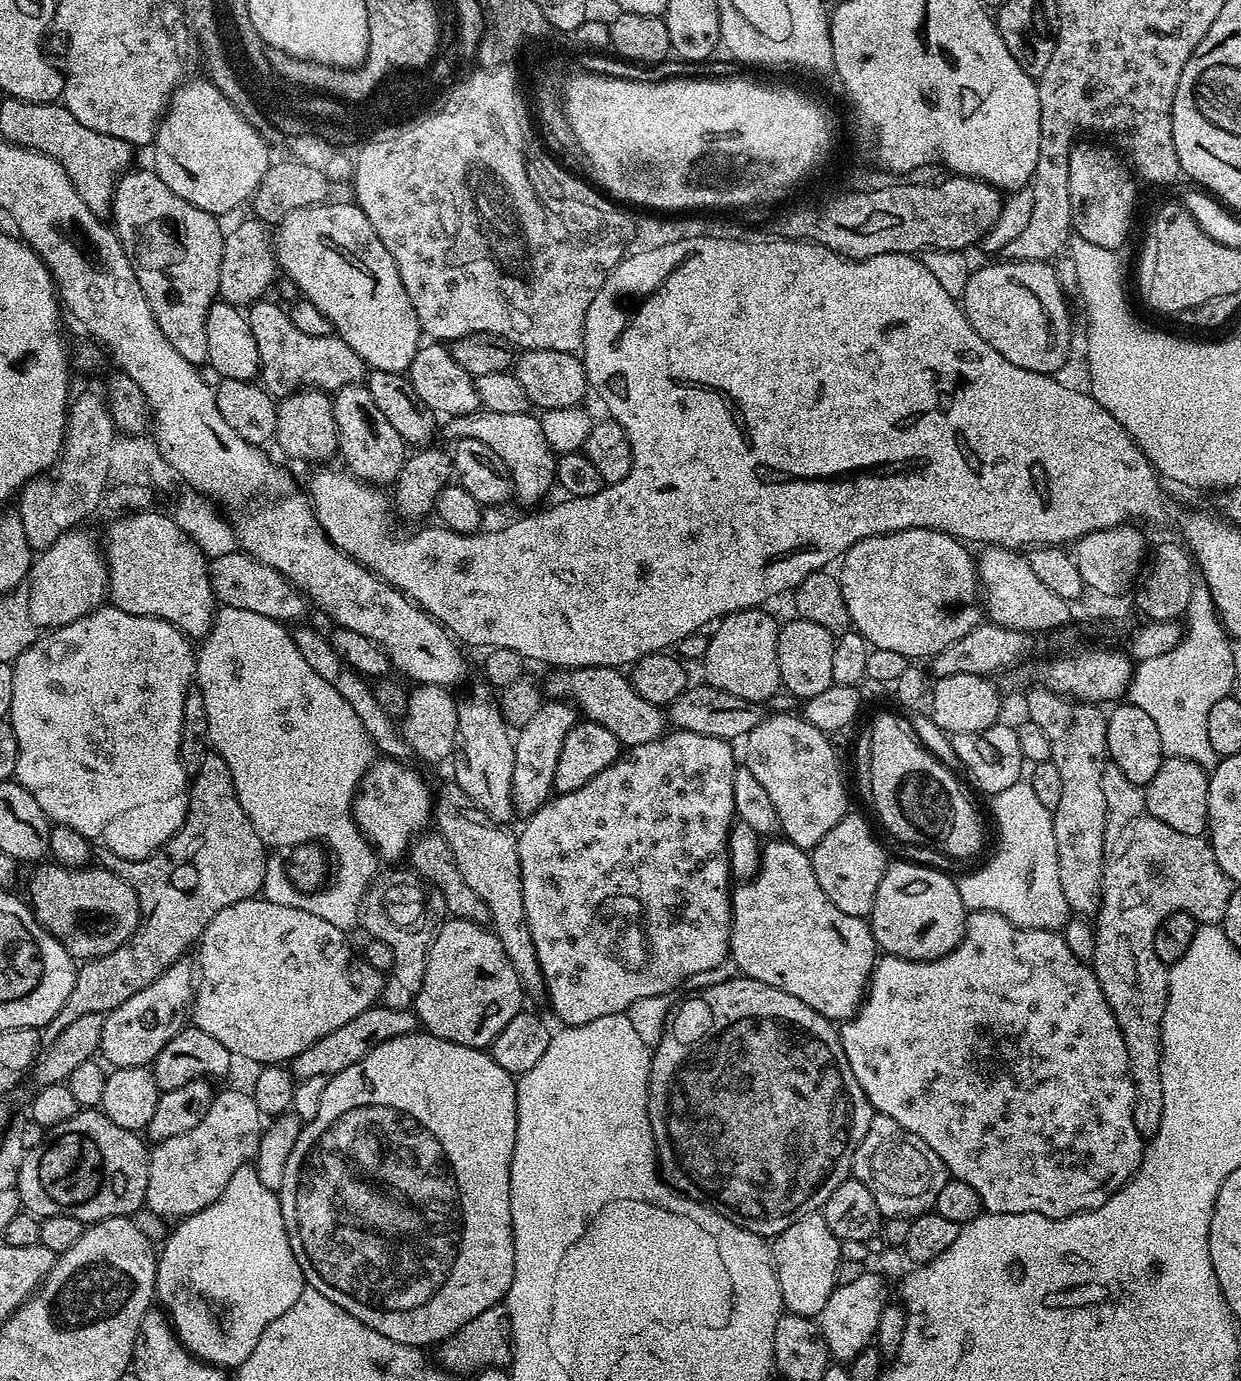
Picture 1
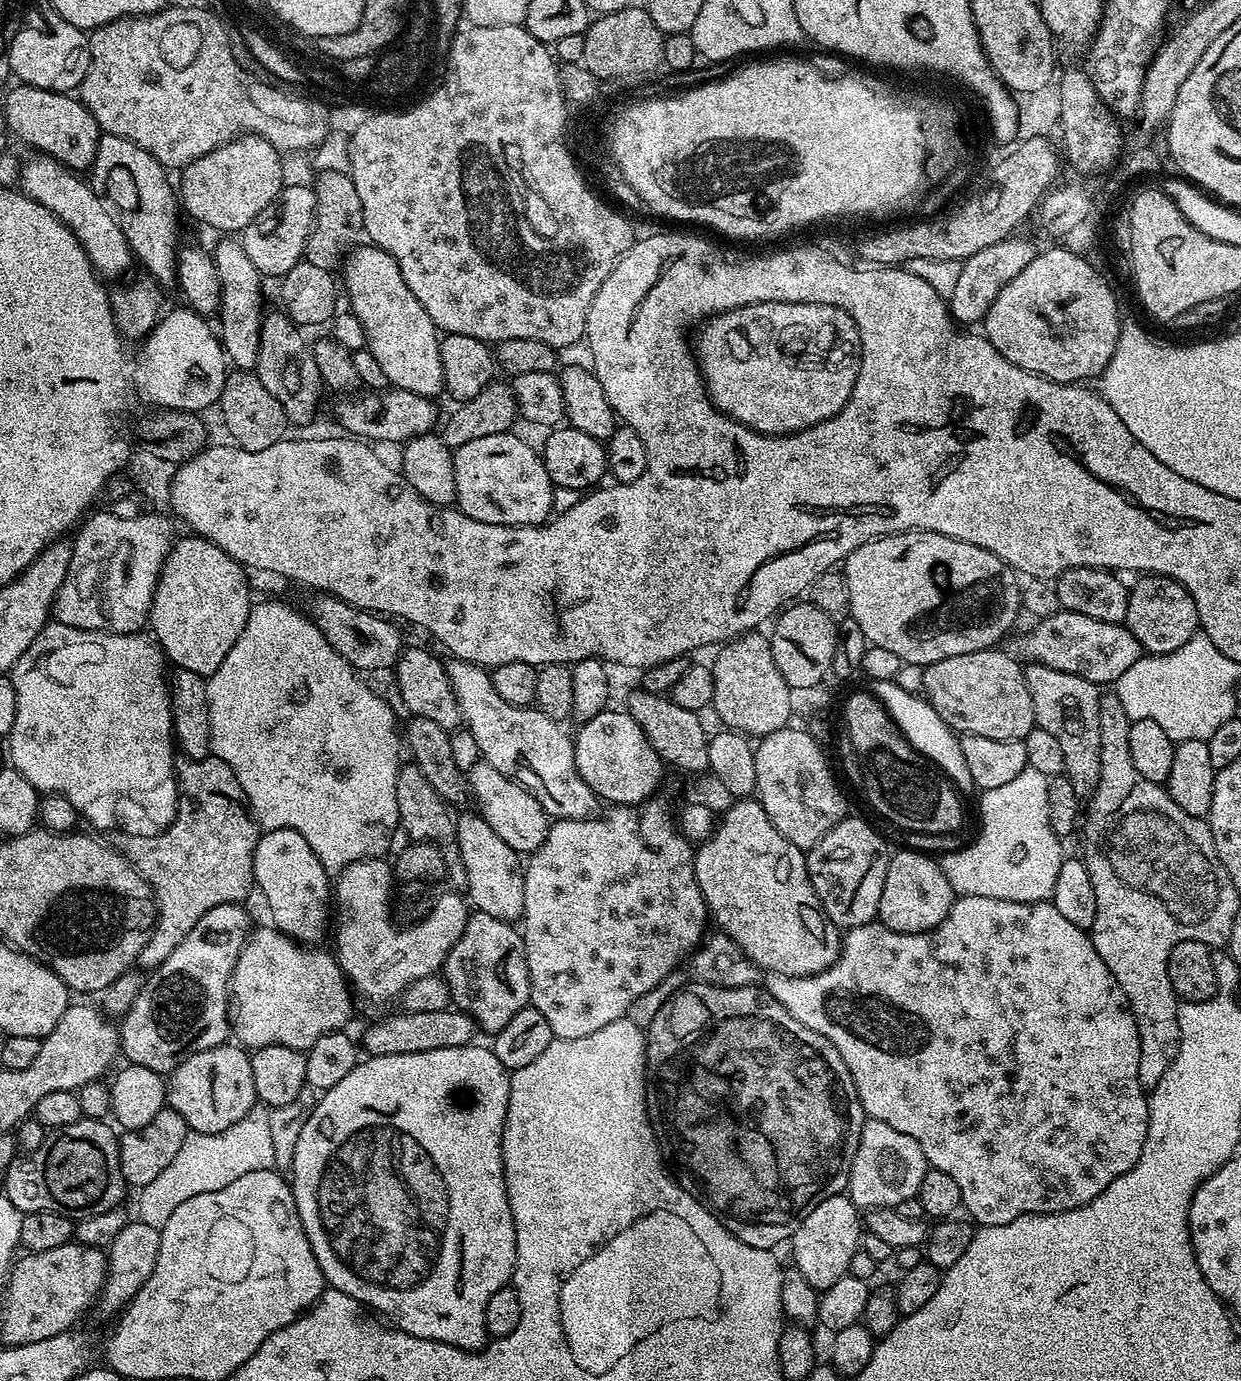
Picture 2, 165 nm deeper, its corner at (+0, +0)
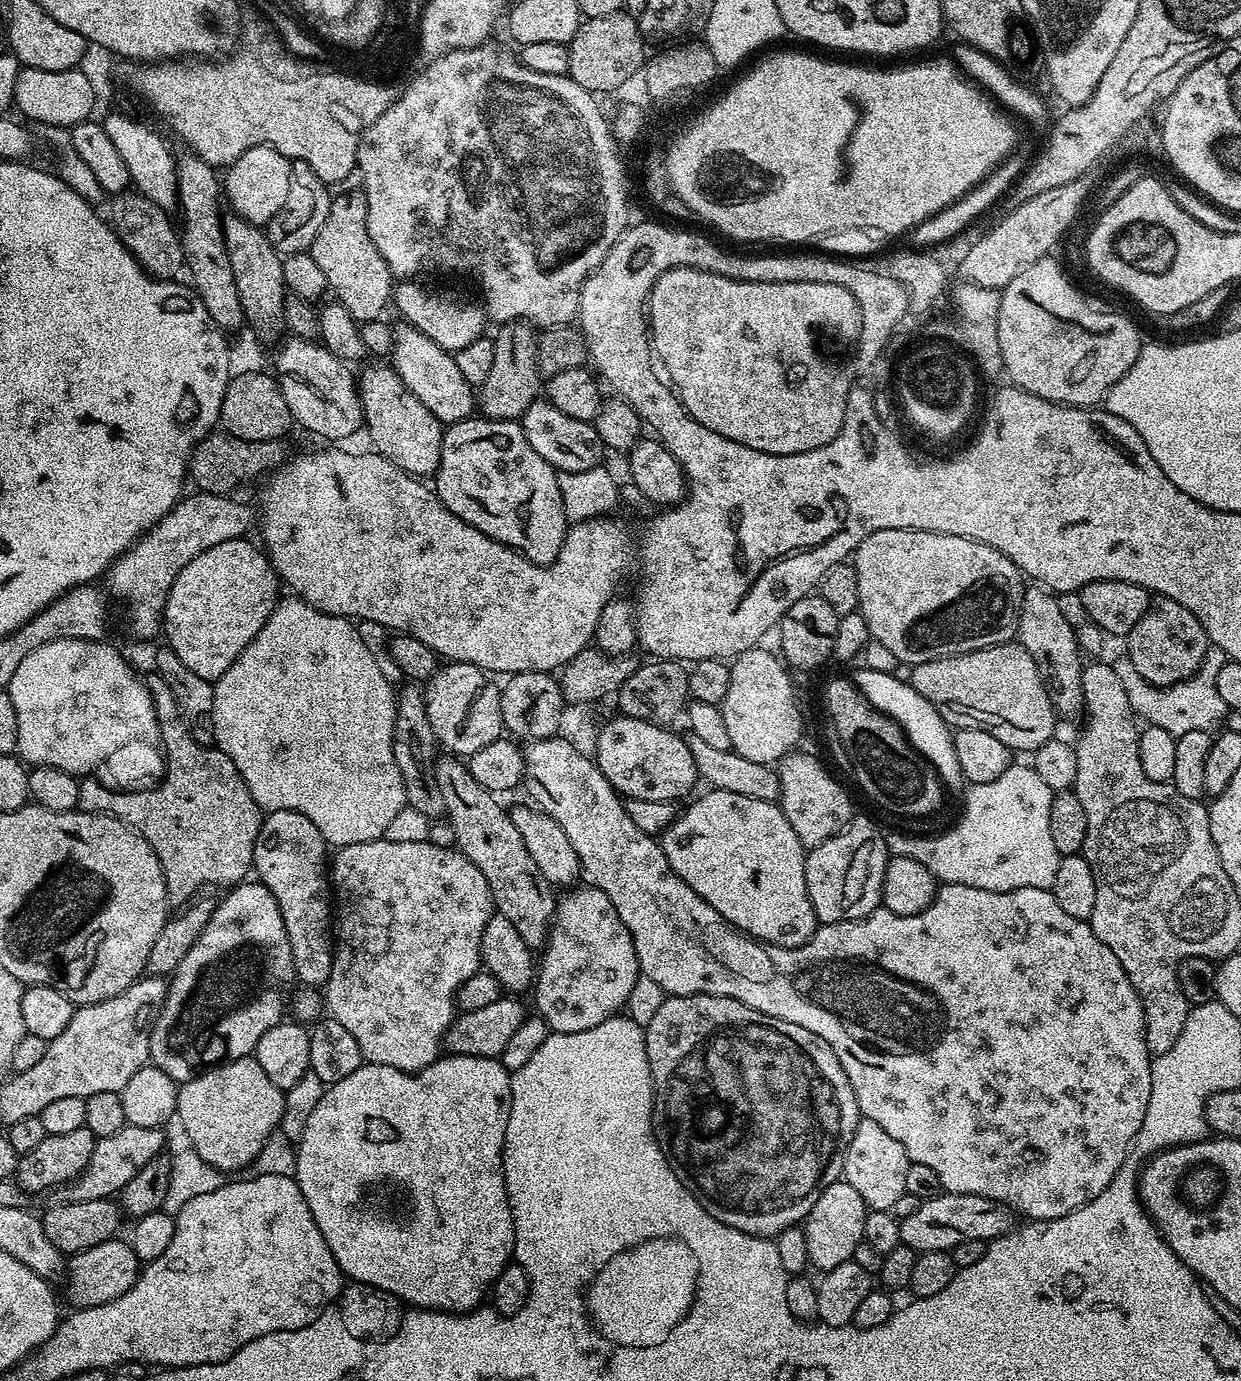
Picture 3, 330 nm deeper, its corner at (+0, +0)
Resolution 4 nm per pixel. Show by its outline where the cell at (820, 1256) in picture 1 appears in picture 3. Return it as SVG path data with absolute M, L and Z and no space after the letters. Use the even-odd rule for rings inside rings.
M842 1178L835 1184L826 1186L802 1224L809 1251L809 1265L813 1269L816 1267L827 1270L842 1266L842 1262L852 1259L854 1250L864 1239L864 1223L868 1211L862 1202L862 1194L858 1194L858 1190L854 1190L854 1186L850 1186Z

